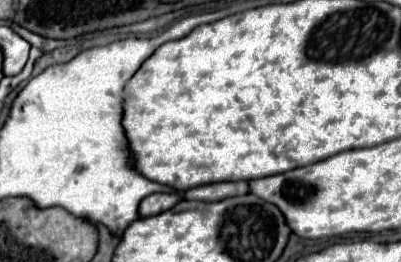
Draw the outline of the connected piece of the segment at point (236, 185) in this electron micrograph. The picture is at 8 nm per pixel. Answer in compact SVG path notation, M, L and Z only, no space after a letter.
M233 181L233 183L211 183L187 189L183 193L183 199L191 201L221 201L227 197L237 197L247 193L247 181Z

